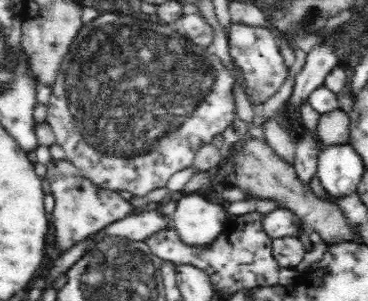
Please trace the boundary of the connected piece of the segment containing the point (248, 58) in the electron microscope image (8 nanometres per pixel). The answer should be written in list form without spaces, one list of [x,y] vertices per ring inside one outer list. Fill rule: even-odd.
[[[233,24],[232,30],[229,30],[229,53],[235,63],[243,70],[247,84],[246,95],[252,105],[265,103],[268,98],[278,92],[278,88],[282,84],[285,84],[288,67],[284,65],[284,58],[280,55],[278,43],[272,28]]]

